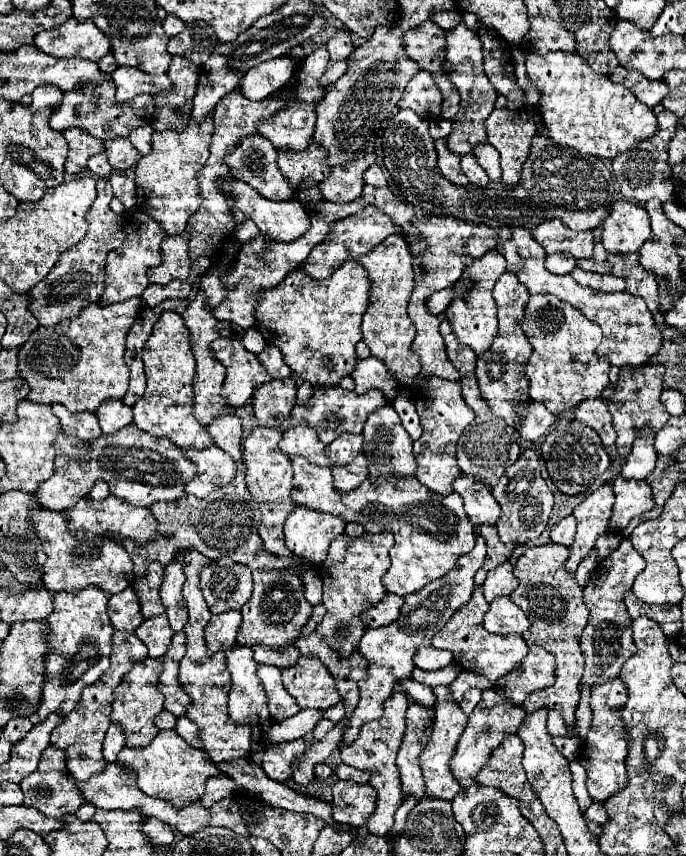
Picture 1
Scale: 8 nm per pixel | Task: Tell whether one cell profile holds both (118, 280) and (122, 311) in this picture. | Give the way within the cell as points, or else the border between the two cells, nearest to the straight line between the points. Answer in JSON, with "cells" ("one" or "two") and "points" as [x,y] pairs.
{"cells":"two","points":[[100,301],[102,305],[109,305],[116,304],[117,302],[124,302],[125,300],[129,300],[129,298],[141,297]]}

